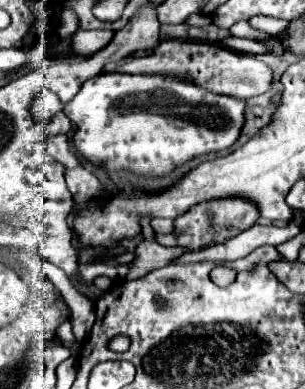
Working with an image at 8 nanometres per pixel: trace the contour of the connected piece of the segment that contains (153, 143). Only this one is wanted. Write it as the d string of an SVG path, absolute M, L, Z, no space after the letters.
M103 73L85 81L81 91L67 105L63 105L53 91L45 91L43 123L51 121L55 111L65 111L65 115L73 121L75 135L71 143L81 161L101 165L105 171L125 169L139 177L165 177L199 155L223 151L239 139L245 125L245 101L211 93L195 85L189 77L163 73Z

